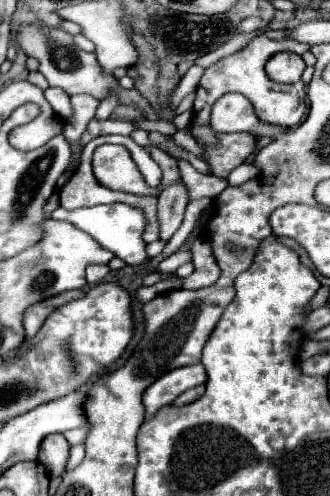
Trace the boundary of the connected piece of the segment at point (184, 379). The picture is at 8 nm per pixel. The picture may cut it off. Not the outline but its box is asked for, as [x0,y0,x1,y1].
[142,365,208,419]

